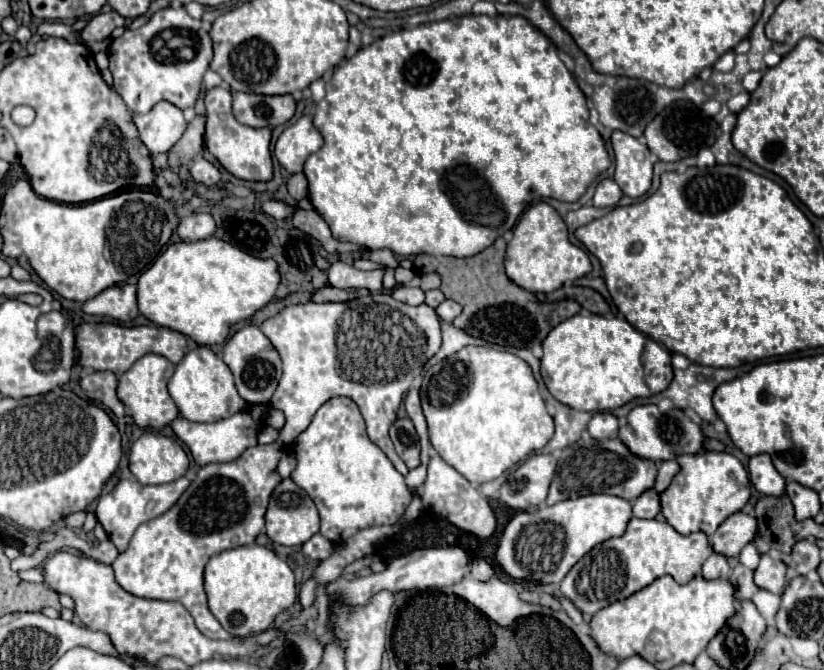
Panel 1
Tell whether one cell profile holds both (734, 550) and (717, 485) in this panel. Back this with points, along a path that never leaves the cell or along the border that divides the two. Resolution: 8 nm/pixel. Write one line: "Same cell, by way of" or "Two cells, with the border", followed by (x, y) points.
Two cells, with the border (707, 537), (712, 536), (726, 521), (728, 516), (741, 511)

